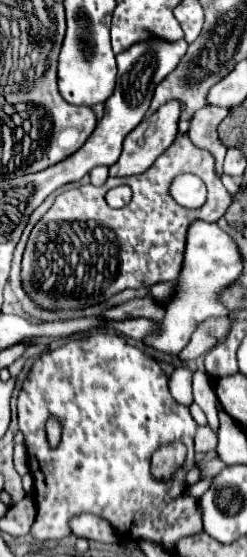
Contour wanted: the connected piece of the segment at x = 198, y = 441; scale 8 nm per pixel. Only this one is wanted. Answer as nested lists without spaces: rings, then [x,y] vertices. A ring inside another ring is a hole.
[[[200,426],[196,432],[196,438],[194,438],[194,450],[206,454],[206,452],[214,450],[216,444],[218,444],[218,434],[214,434],[210,430],[210,426]]]

